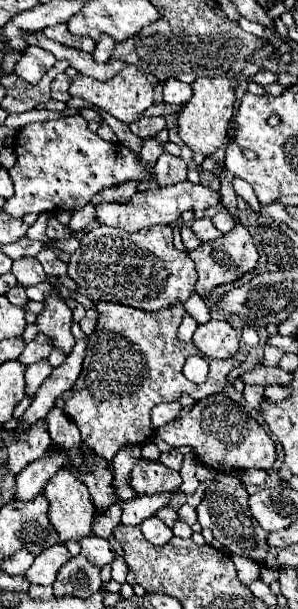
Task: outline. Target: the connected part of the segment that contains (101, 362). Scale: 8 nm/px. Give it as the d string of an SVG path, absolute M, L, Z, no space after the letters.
M97 302L95 310L101 314L99 326L95 328L95 334L89 336L83 370L71 388L73 396L65 400L63 410L81 430L83 442L109 462L119 446L125 446L127 442L151 442L155 438L149 418L151 406L179 400L181 392L189 392L195 400L203 400L227 388L227 374L241 366L237 358L205 358L209 362L209 376L203 384L193 384L183 376L185 360L199 354L199 350L181 350L185 342L177 340L177 328L187 314L183 304L169 306L159 312L147 312L125 304Z

